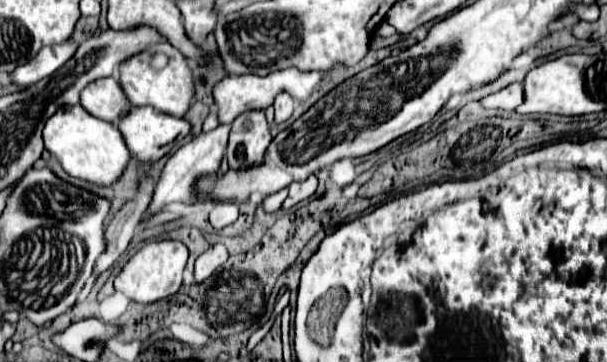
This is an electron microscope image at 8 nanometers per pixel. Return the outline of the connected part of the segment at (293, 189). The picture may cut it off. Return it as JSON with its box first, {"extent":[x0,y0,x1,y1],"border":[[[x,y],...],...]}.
{"extent":[284,175,318,209],"border":[[[310,175],[306,181],[292,183],[292,185],[288,187],[290,193],[288,193],[286,201],[284,201],[284,209],[290,209],[292,205],[296,205],[296,203],[300,203],[300,201],[304,201],[304,199],[308,199],[308,197],[312,197],[314,191],[316,191],[316,187],[318,187],[316,175]]]}

